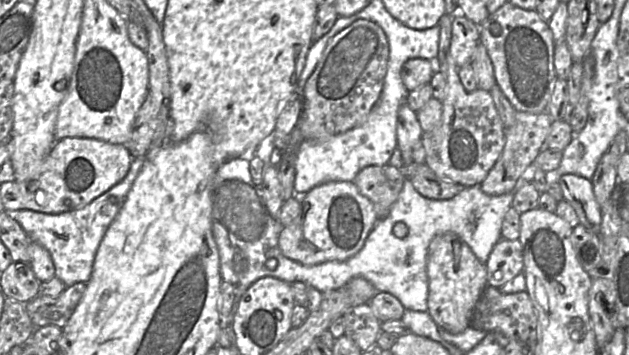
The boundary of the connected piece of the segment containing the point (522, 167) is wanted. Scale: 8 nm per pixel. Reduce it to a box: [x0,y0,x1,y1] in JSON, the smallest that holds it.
[479,111,553,196]

